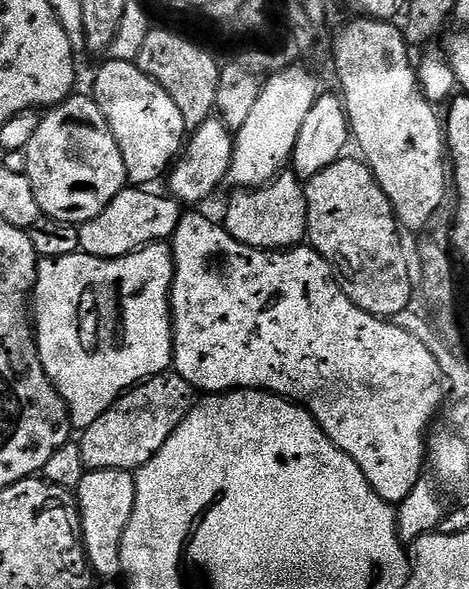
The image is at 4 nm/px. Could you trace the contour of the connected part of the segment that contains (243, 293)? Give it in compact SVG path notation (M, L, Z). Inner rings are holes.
M188 210L183 213L176 227L176 232L170 241L172 261L174 262L174 276L172 278L172 362L174 371L200 394L219 394L233 390L255 390L271 392L273 396L283 396L294 404L307 410L318 422L318 426L354 462L358 462L358 470L366 474L366 482L370 482L372 489L386 503L399 506L414 490L414 486L422 479L423 468L426 468L426 441L430 435L432 419L440 408L440 399L444 392L440 389L442 377L439 362L412 333L396 328L387 319L372 316L364 312L350 298L346 298L343 290L336 285L336 278L332 275L332 267L311 246L297 246L287 250L265 250L251 248L238 242L224 229L223 223L203 216L200 210Z

